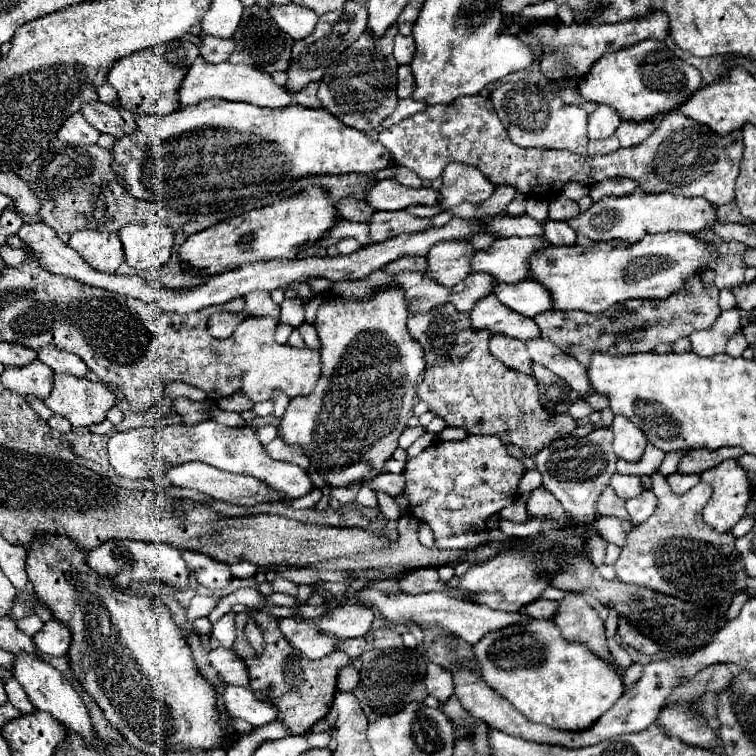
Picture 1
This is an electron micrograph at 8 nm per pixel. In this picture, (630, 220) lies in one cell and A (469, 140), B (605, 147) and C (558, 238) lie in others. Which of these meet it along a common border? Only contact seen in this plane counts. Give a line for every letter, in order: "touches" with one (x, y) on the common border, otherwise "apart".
A: touches (678, 194)
B: apart
C: touches (571, 226)

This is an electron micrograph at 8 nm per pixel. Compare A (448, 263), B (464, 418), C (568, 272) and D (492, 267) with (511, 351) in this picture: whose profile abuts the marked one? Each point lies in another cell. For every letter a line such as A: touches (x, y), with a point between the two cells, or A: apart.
A: apart
B: touches (504, 363)
C: apart
D: apart

